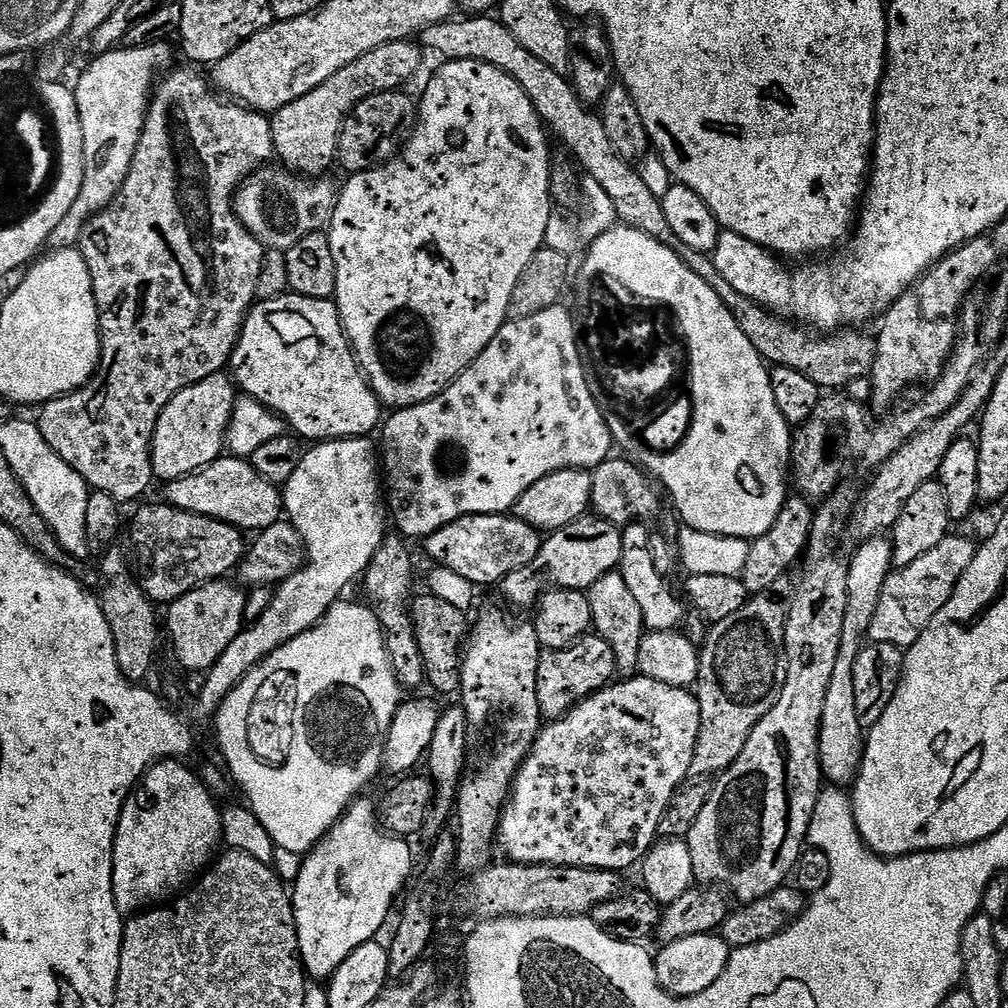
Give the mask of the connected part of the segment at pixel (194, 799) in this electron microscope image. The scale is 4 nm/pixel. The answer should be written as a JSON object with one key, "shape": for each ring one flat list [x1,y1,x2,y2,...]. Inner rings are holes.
{"shape":[[173,758,151,765,124,803,112,847,112,893,121,917,131,918,179,897,209,867,212,851,221,847,222,812,216,809,217,797,184,764,187,763]]}

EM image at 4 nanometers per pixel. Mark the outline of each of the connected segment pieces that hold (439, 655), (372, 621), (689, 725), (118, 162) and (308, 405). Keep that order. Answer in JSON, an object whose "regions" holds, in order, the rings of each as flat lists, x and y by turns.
{"regions":[[[430,592,424,594,411,601,410,613,416,627,416,642,424,664,425,681,438,692,454,694,460,687,462,647,468,634,467,615]],[[337,602,308,632,283,644,261,663,264,668,292,668,300,678,298,711,295,712,294,746,290,762,278,768,261,766,258,758,246,750,246,718,248,708,243,696,231,695,223,700,215,713,216,736,228,759,227,771,231,779,244,791,247,807,266,828,275,847,282,853,307,854,312,847,338,823,344,811,376,775,384,764,384,738,392,725,394,714,402,703,402,687,396,680,385,644,384,630,375,613,360,604]],[[641,674,620,682,624,684,616,683,609,683,607,688,601,688,594,695,581,700,565,716,545,723,537,733,528,757,521,762,516,772,512,790,500,814,500,823,496,825,494,844,498,852,504,855,501,857,505,861,513,864,549,864,559,868,605,868,611,872,623,873,624,868,630,867,631,864,639,865,649,849,657,843,658,822,662,822,662,814,676,789,689,779,688,771,692,765,694,746,700,729,700,711,695,695,687,687,672,688]],[[167,43,147,48,117,46,110,52,97,55,94,59,96,61,74,84,84,147,82,190,78,190,74,206,70,206,66,218,62,218,48,238,48,244,53,249,79,245,84,225,89,224,96,213,109,208,122,190,130,174,132,160,136,157,138,138,142,138,144,119,157,79,156,72,163,73,172,60,172,52,168,47]],[[285,294,253,304,232,351,230,375,243,395,275,412,305,441,354,440,381,427,382,405,360,371,332,300]]]}

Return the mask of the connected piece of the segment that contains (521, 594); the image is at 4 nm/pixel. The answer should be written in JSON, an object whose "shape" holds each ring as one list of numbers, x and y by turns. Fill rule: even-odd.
{"shape":[[595,514,579,516,570,526,559,528,541,543,538,558,502,581,504,596,516,608,531,609,545,592,554,588,587,590,598,578,617,571,622,558,622,531]]}

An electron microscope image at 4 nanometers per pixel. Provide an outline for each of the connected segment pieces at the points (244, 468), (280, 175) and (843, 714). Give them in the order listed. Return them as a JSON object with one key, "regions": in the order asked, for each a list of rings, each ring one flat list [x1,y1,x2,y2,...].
{"regions":[[[231,454,221,455,213,464,206,465,190,476,167,481,163,488,163,499,178,511,221,520,248,534,258,534,264,528,281,523,284,512,281,489,262,478,262,474,258,474,258,470,254,470,247,459]],[[261,166,236,189,234,211,240,224,268,250,293,248,306,234,327,229,338,195,328,178,301,178,283,166]],[[887,535,870,536,864,544,848,560,848,605,846,618,842,622,838,662,834,666,834,674,830,678,830,690,826,694,826,705,820,722,820,767,823,777,838,787,849,785,859,771,863,759,864,729,857,718,854,697,854,662,860,649,864,647,872,631,874,610,878,610,878,602,882,594,882,586,889,572,893,571,892,541]]]}

